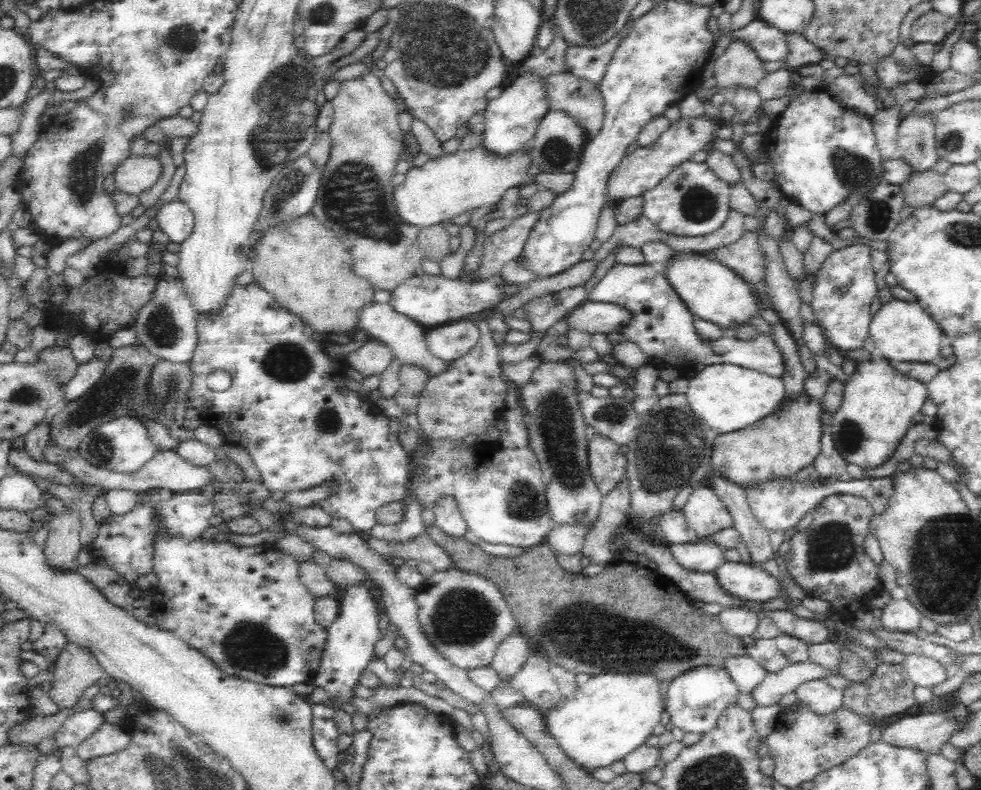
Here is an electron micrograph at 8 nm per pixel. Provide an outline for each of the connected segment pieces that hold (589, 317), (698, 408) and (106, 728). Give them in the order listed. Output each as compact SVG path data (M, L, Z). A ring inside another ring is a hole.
M588 301L582 307L574 310L568 318L569 328L581 330L582 332L588 332L590 335L601 332L602 334L608 334L609 332L622 332L631 323L631 312L613 302L596 302Z
M713 364L700 367L697 375L689 380L687 399L694 414L718 434L734 432L756 424L765 416L774 414L785 399L782 377L776 378L735 364Z
M104 721L94 735L77 746L77 753L87 762L97 756L106 756L124 750L130 744L132 737L122 724L114 725Z

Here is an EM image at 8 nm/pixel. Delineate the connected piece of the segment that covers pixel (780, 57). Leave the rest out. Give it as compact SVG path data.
M755 19L742 30L734 31L734 39L748 43L758 58L764 62L787 61L790 54L786 33Z

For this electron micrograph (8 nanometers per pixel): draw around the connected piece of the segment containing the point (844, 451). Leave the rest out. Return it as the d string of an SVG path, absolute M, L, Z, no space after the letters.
M872 352L871 355L873 356L871 361L858 362L855 365L854 374L844 383L842 402L840 408L834 412L830 426L832 442L843 460L865 470L874 470L892 458L908 427L913 423L913 417L921 412L928 396L927 385L900 374L879 352Z

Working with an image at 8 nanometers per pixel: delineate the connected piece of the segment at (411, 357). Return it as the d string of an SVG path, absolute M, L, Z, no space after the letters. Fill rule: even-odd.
M370 302L370 304L364 304L362 310L358 312L358 322L356 326L362 330L368 332L370 338L383 342L389 346L389 349L393 352L393 356L400 362L406 364L415 364L420 368L425 368L430 376L442 372L444 368L448 368L448 362L436 358L427 349L425 341L424 328L420 326L419 322L416 322L408 316L398 314L392 305L386 302Z

